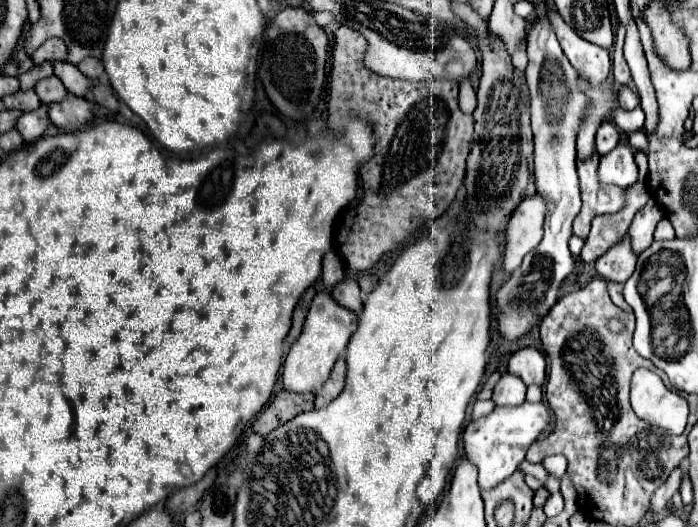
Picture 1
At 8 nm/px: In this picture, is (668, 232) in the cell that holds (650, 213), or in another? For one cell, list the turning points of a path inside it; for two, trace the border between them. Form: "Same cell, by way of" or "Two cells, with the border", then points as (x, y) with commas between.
Two cells, with the border (655, 240), (654, 233), (657, 224), (660, 222), (660, 219), (662, 219), (663, 216)

